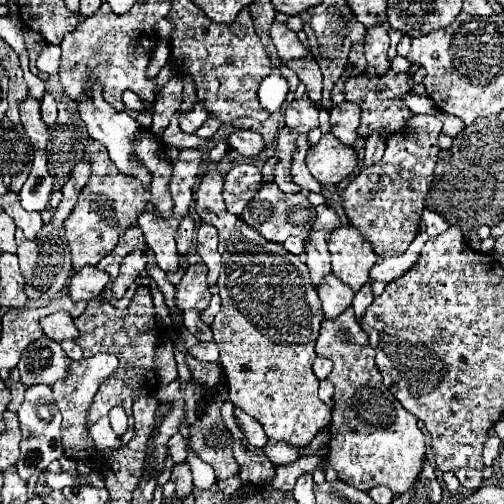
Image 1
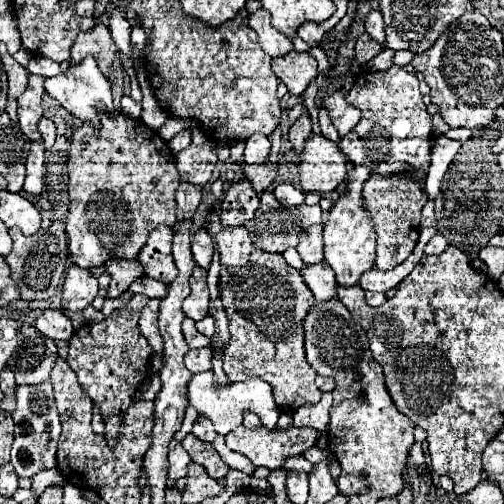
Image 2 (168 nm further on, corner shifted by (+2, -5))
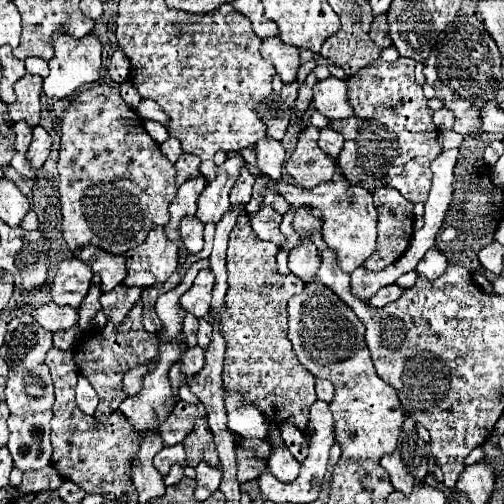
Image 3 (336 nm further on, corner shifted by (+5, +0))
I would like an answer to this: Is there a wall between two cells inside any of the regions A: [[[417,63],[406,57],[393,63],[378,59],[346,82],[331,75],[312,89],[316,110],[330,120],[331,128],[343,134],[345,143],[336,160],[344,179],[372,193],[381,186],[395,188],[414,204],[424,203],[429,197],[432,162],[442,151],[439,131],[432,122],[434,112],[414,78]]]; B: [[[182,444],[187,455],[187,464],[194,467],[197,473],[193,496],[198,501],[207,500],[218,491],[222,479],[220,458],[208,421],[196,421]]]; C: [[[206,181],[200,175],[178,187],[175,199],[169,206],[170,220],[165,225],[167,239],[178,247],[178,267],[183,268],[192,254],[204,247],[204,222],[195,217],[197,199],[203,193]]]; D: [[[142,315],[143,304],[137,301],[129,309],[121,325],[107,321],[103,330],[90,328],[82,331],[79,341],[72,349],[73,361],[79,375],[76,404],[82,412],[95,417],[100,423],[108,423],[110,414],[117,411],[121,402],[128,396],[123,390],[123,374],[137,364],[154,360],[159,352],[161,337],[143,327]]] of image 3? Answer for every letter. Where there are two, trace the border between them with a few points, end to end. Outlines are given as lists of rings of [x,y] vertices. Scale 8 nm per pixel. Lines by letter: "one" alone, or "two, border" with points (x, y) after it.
A: two, border (346, 82), (347, 101), (353, 112), (349, 117), (331, 123)
B: two, border (194, 467), (200, 462), (206, 462), (219, 467)
C: two, border (194, 215), (186, 215), (179, 222), (178, 226), (182, 244), (190, 254)
D: two, border (79, 375), (82, 375), (96, 392), (98, 403), (93, 414), (94, 416)

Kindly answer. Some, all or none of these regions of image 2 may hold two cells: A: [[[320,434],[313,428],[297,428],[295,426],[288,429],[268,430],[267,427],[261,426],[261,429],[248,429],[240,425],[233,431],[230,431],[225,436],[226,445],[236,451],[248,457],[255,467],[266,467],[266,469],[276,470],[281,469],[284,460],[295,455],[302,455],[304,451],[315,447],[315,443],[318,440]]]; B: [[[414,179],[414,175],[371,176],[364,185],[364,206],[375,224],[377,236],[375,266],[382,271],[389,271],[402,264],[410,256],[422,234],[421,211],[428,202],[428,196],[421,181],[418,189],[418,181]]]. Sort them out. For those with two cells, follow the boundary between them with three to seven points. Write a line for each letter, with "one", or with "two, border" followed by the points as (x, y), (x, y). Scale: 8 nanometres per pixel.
A: one
B: one

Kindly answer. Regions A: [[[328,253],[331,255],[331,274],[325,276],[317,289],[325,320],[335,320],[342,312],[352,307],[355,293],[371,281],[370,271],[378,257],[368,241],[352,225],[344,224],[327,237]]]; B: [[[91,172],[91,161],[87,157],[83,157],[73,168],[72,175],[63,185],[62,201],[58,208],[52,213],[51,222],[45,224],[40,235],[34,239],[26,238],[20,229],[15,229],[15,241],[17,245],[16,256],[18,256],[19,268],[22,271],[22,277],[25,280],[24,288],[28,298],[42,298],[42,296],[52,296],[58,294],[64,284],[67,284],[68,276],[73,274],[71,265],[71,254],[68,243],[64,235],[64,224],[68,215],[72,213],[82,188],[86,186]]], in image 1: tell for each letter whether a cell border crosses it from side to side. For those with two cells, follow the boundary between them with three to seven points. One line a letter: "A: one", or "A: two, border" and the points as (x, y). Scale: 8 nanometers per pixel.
A: two, border (331, 273), (343, 281), (354, 293)
B: one

